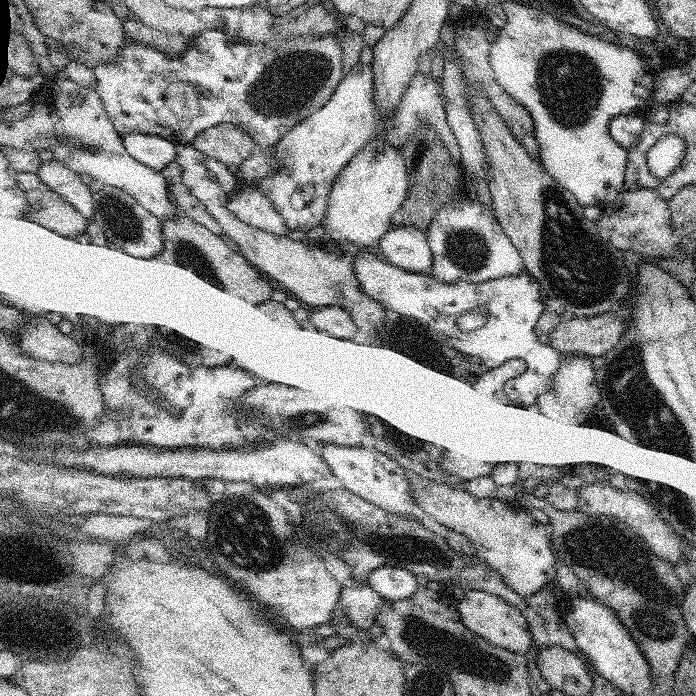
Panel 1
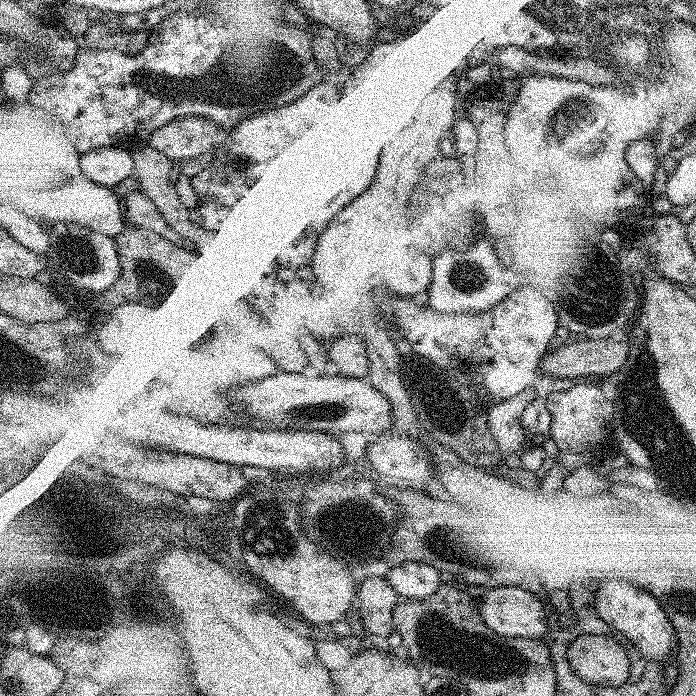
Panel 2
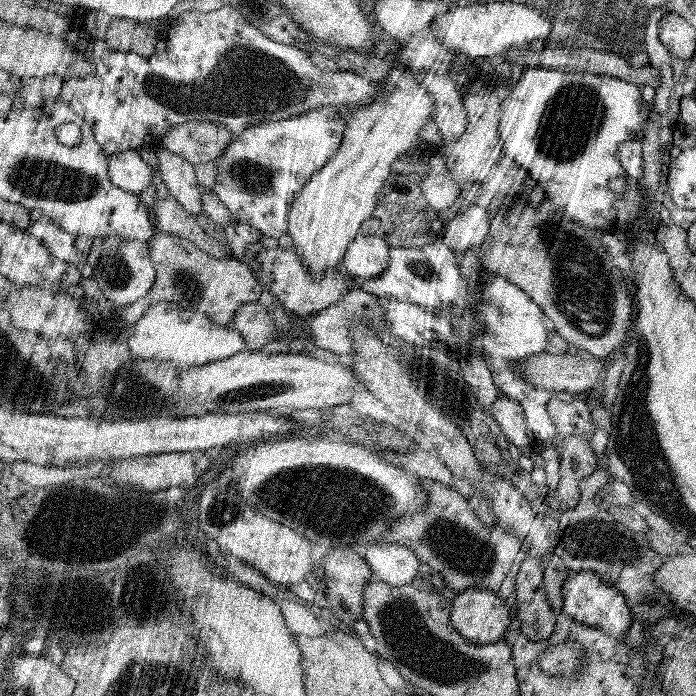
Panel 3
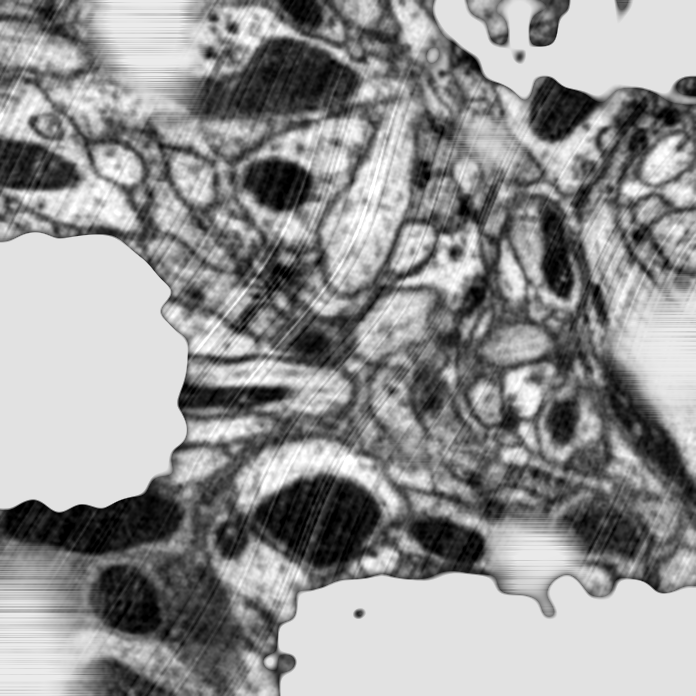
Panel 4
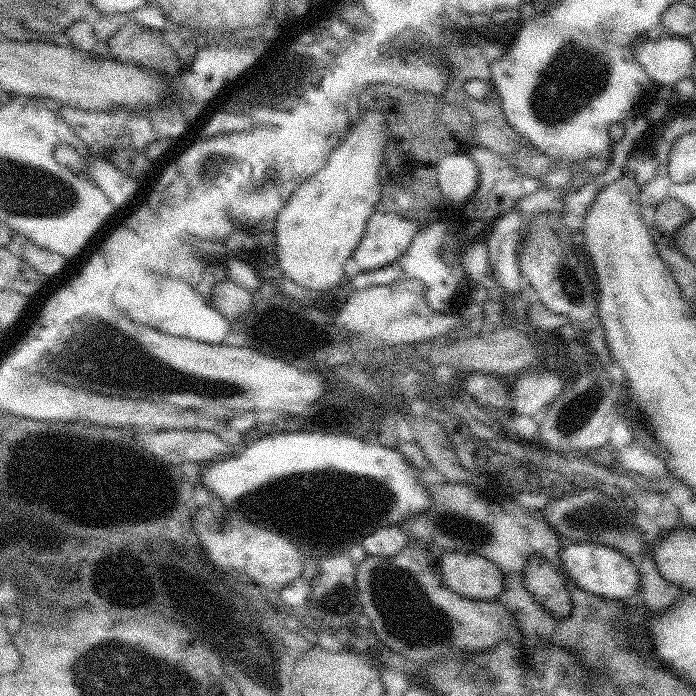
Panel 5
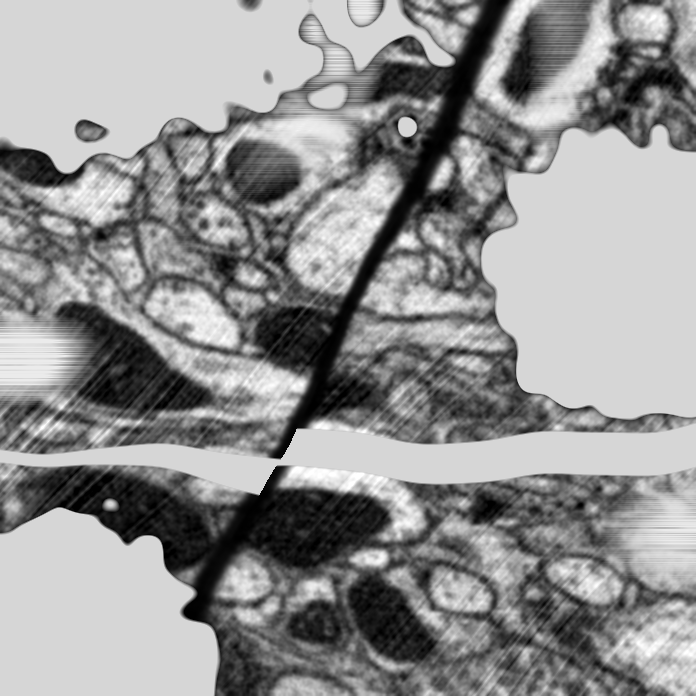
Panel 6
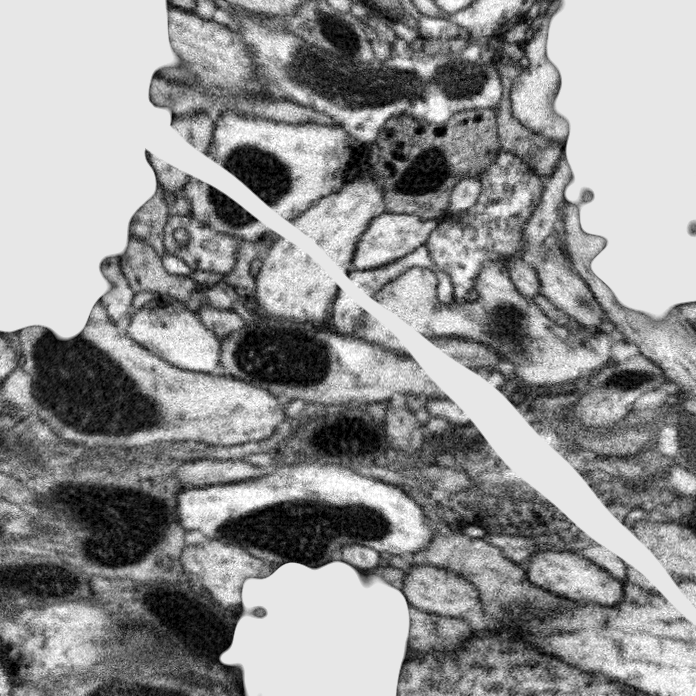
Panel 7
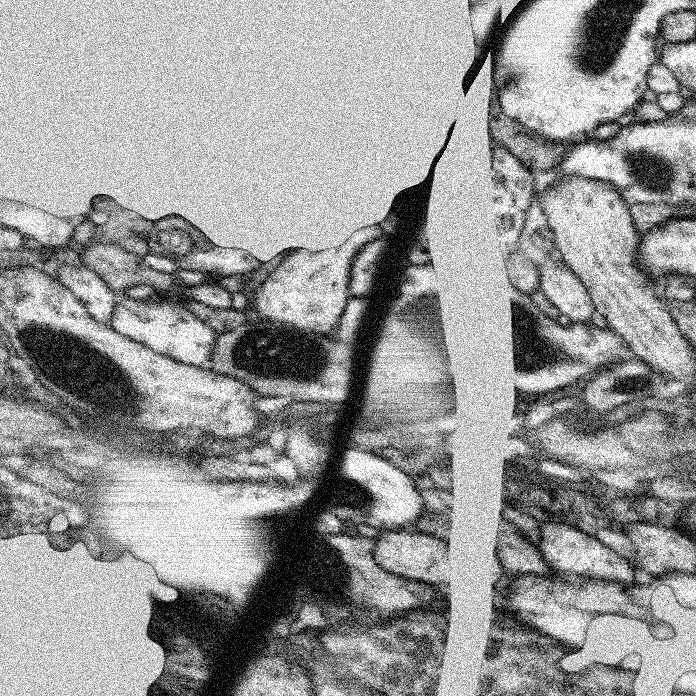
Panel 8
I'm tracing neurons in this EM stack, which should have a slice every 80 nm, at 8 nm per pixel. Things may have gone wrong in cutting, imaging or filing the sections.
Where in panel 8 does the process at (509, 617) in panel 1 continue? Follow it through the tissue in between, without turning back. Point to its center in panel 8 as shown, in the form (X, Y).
(428, 559)

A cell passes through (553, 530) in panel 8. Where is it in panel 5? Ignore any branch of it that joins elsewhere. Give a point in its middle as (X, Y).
(600, 570)

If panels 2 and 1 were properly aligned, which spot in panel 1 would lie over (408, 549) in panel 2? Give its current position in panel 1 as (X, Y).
(379, 552)

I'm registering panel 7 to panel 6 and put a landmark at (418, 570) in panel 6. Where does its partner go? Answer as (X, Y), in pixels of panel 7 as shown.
(405, 577)

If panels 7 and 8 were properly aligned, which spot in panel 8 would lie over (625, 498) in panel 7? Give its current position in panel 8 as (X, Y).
(618, 505)

